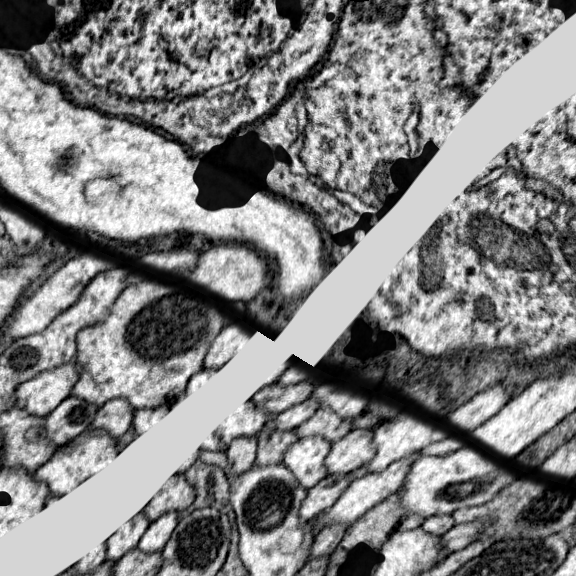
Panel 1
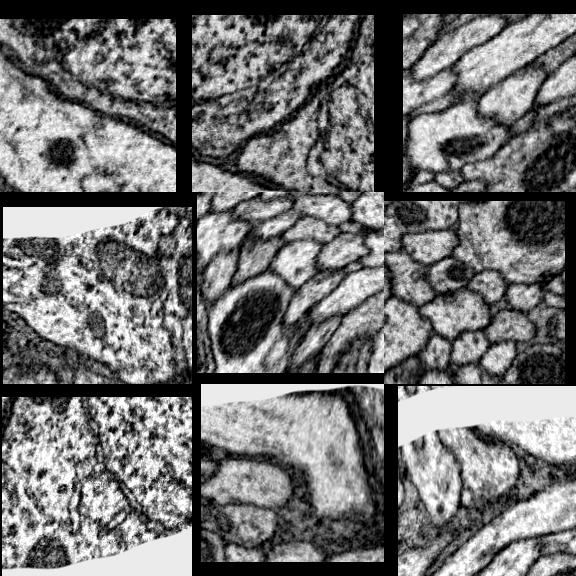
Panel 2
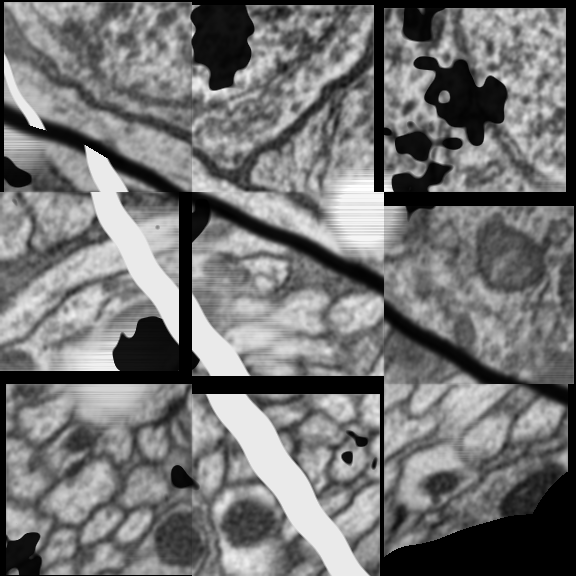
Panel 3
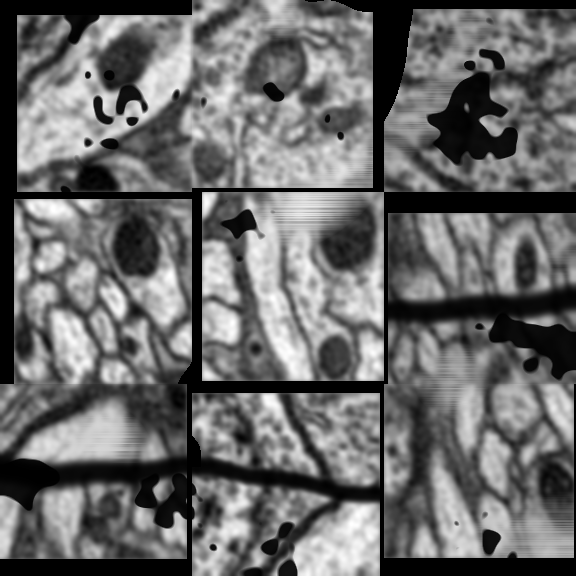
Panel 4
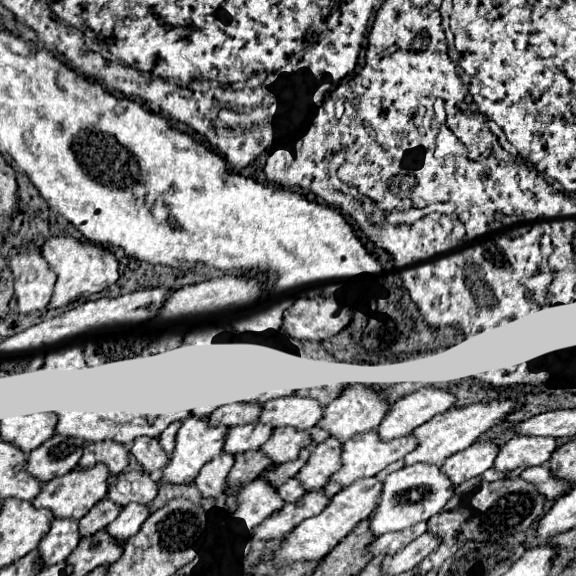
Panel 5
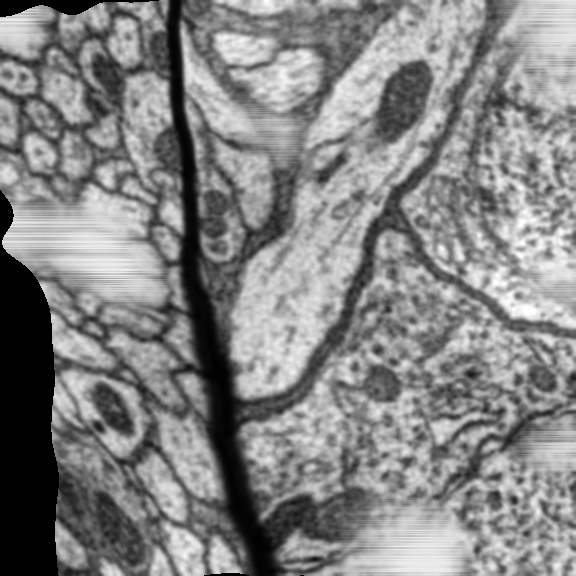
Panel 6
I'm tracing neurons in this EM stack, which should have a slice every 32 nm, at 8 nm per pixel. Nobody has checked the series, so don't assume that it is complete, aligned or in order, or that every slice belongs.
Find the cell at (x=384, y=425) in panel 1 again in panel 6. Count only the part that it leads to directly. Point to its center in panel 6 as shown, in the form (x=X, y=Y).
(x=153, y=364)

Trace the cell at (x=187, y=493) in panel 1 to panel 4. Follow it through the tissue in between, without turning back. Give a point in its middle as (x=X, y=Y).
(x=80, y=281)

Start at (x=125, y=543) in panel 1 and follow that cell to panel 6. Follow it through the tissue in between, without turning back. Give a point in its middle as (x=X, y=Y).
(x=41, y=118)

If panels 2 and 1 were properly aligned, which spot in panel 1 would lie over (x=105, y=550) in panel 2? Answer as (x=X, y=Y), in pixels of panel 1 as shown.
(x=473, y=205)

